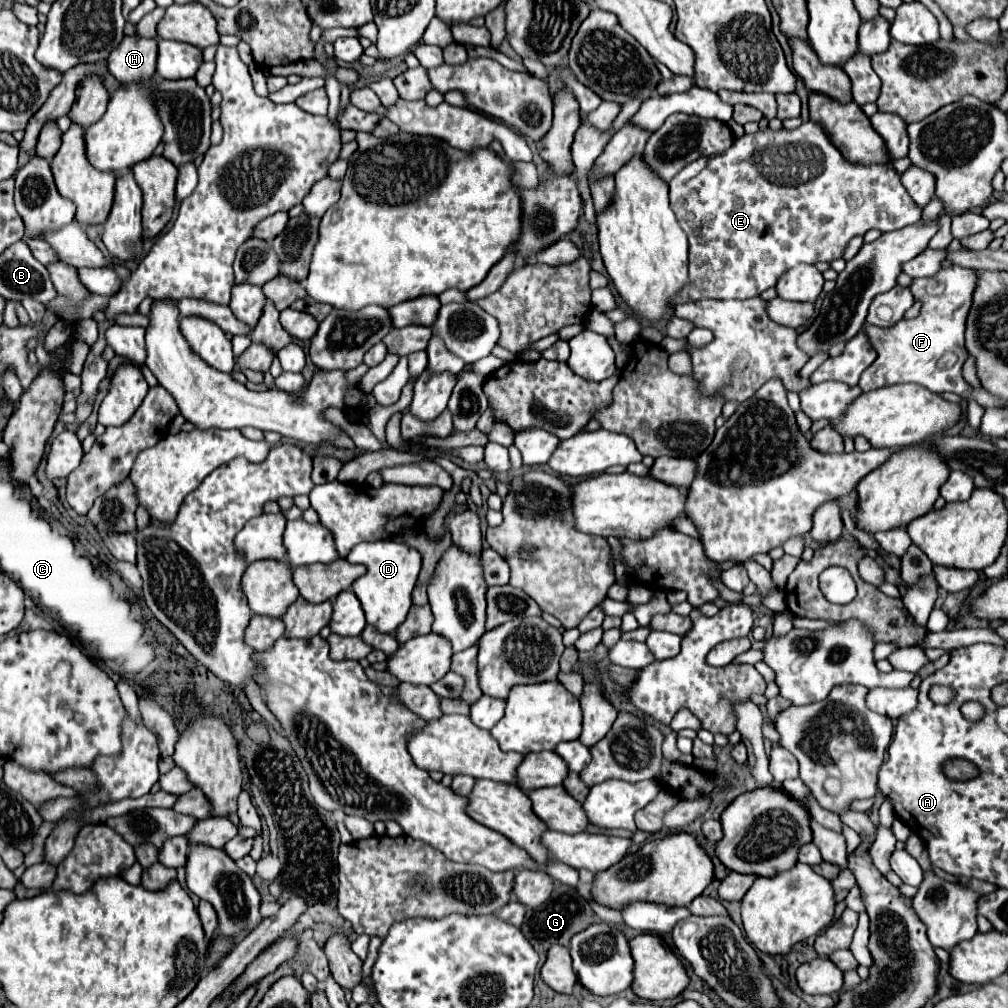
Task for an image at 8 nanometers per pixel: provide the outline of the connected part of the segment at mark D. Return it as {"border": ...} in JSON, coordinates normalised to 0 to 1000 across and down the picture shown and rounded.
{"border":[[[373,536],[355,540],[351,546],[347,546],[343,556],[349,560],[361,560],[365,563],[365,567],[349,579],[349,587],[359,599],[363,617],[373,621],[377,627],[391,627],[403,615],[409,601],[409,583],[419,563],[419,550],[401,538]]]}

